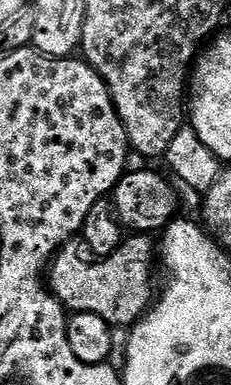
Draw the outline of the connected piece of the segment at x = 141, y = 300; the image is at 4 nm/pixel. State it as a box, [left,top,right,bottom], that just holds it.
[49,234,157,328]

